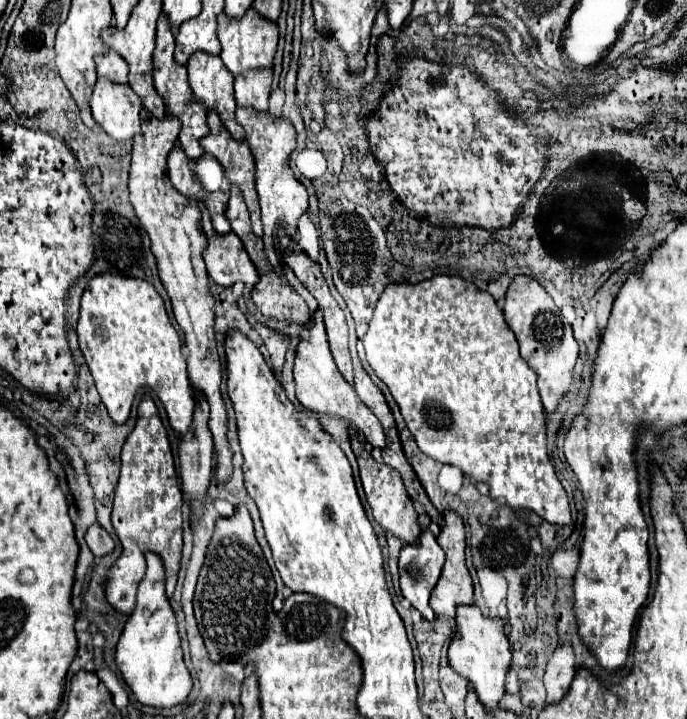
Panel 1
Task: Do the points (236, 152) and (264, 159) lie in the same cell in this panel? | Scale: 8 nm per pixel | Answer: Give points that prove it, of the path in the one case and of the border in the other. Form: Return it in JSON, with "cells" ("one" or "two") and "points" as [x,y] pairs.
{"cells":"two","points":[[245,141],[248,143],[255,162],[255,189],[260,205],[260,216],[264,231],[263,238]]}

